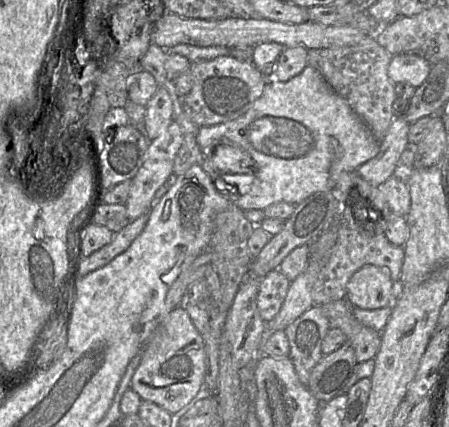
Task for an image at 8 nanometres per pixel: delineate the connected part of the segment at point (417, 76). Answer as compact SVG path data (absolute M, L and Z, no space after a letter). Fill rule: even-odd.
M400 53L392 56L388 76L394 83L408 83L418 88L428 77L432 64L417 53Z

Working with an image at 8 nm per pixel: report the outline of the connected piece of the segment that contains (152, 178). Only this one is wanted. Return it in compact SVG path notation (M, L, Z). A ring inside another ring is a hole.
M174 120L157 138L149 142L145 160L132 178L128 200L126 202L127 217L130 222L152 209L152 200L156 191L165 184L173 174L174 159L183 142L180 126Z

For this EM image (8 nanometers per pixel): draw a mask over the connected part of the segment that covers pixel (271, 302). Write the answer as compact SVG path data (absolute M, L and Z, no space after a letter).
M279 269L271 270L261 279L257 306L264 322L269 322L278 314L288 293L290 283Z

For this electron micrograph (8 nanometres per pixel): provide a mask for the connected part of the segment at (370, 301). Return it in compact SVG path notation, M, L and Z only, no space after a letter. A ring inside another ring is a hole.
M366 264L358 269L346 285L346 299L352 307L378 309L390 306L393 310L394 282L387 267Z

